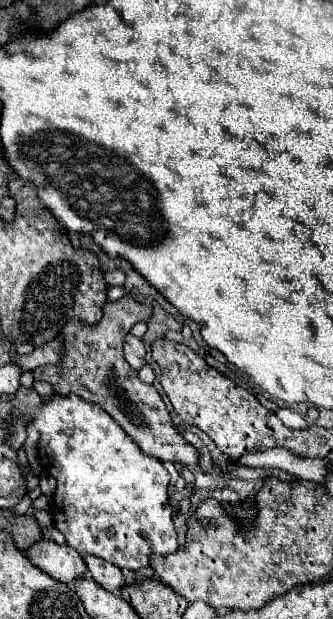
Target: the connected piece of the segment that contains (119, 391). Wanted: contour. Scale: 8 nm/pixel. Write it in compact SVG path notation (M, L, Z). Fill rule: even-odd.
M123 296L117 302L105 302L101 322L85 324L81 320L71 320L61 330L65 334L67 346L63 362L59 366L41 366L33 370L33 374L35 380L47 380L53 384L55 394L67 396L69 392L75 392L77 396L101 406L121 424L121 428L145 454L155 456L161 462L195 466L201 460L199 450L183 440L183 436L173 426L159 392L153 386L141 382L137 370L133 370L123 356L125 336L137 322L147 322L149 316L151 308L135 302L131 296Z

